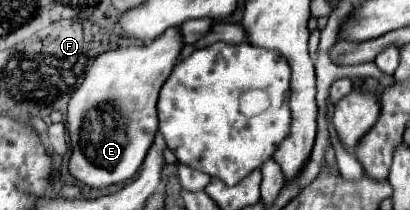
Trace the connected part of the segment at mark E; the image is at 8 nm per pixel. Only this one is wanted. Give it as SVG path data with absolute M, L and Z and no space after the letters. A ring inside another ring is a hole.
M174 28L148 46L126 46L96 58L82 86L68 102L66 120L72 146L68 170L78 182L90 188L106 188L136 176L158 130L158 92L170 76L174 58L182 46L178 28Z

